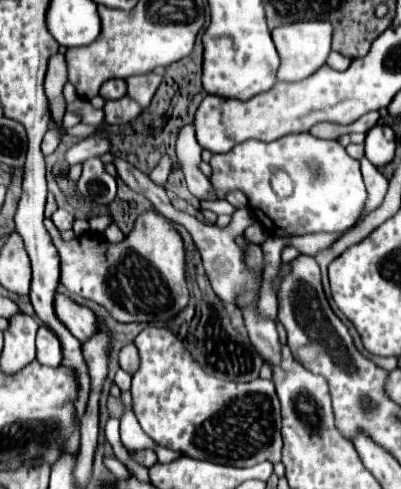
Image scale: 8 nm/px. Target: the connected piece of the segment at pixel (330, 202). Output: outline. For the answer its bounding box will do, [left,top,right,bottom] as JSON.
[209,134,367,238]

